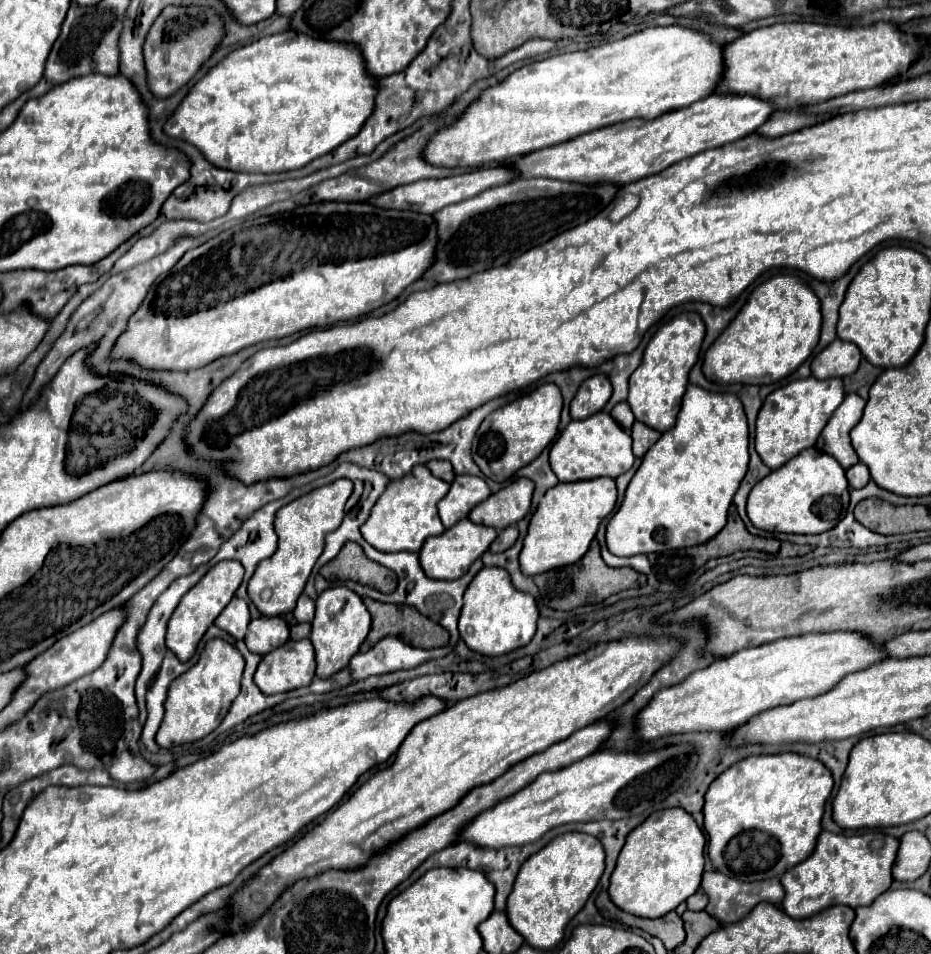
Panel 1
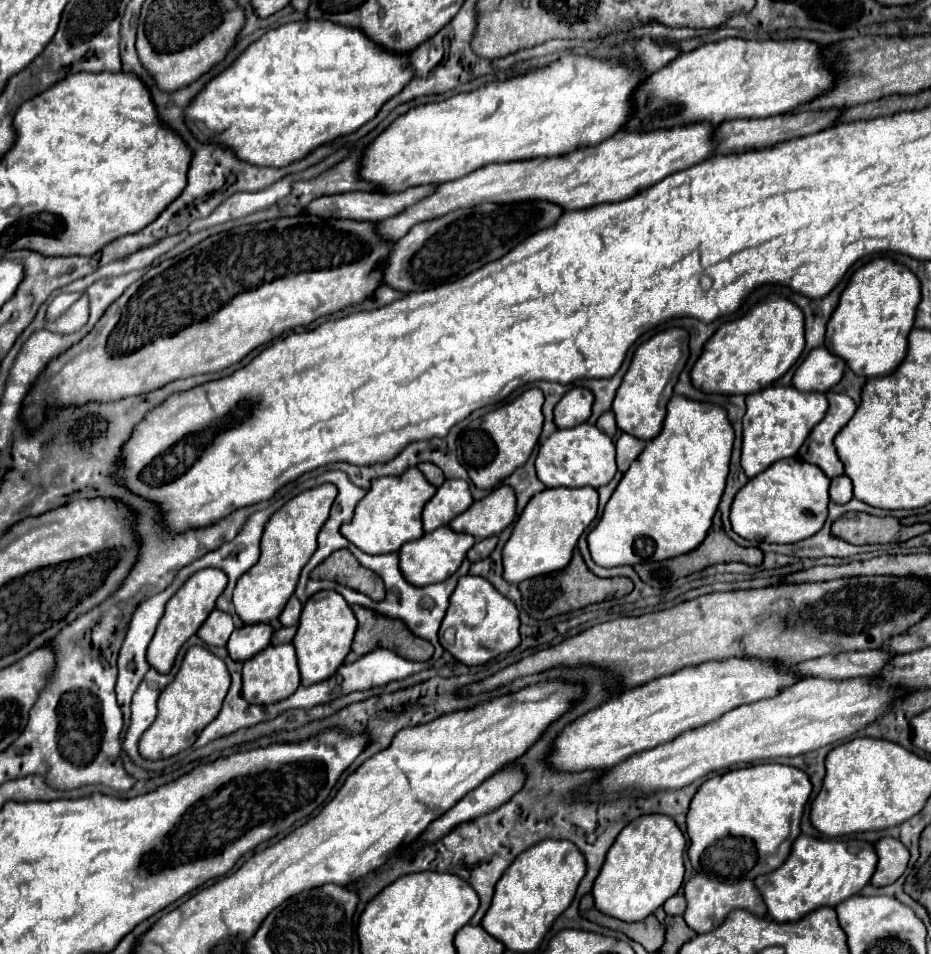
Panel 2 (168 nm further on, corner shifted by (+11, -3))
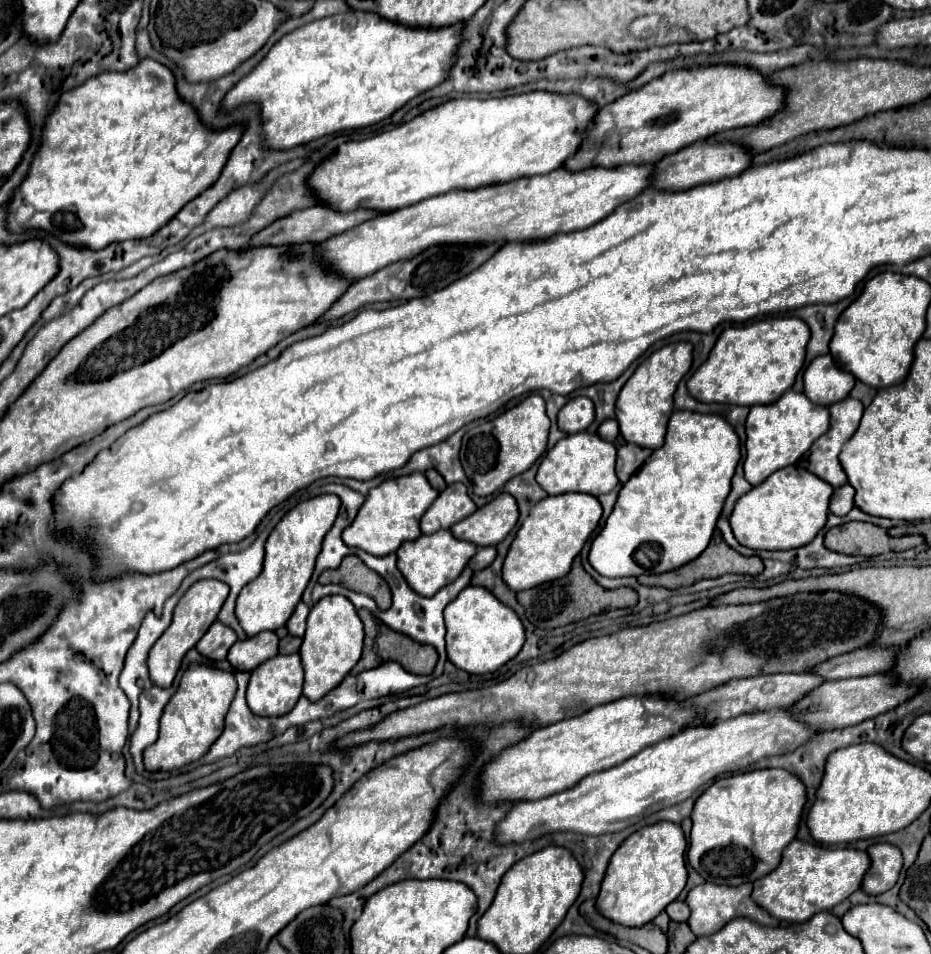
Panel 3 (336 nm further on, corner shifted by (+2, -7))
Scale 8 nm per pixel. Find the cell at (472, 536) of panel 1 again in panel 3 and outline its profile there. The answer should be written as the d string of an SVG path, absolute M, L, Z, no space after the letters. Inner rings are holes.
M439 530L429 536L423 534L413 542L401 544L401 548L395 554L397 554L397 568L407 580L409 588L413 588L413 592L417 592L419 596L433 596L461 574L461 570L467 566L467 562L475 552L477 552L475 544L457 540L449 530Z

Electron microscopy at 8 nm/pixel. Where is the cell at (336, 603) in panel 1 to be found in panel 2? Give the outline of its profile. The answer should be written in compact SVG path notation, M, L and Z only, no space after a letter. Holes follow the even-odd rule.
M322 590L308 598L304 604L300 626L294 636L294 648L298 656L298 668L302 674L302 686L312 686L316 682L326 680L336 672L336 668L344 662L350 652L350 644L356 632L356 618L348 606L348 602L334 590Z

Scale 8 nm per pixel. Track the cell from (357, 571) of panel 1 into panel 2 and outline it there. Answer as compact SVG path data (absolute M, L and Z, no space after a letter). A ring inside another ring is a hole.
M350 550L332 552L322 564L310 572L312 580L334 580L356 592L370 596L372 600L384 600L384 582L380 576L364 566L352 556Z

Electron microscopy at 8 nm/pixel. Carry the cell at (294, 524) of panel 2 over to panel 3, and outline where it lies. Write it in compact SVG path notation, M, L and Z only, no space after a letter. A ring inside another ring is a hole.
M323 494L297 504L273 528L265 544L263 572L241 590L235 606L235 616L247 636L255 636L257 632L277 630L285 626L313 574L321 542L329 532L329 528L333 526L337 512L339 512L337 496Z

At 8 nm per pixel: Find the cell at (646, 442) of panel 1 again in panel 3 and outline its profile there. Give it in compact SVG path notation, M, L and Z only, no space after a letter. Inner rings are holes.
M623 444L617 450L617 468L615 468L619 482L625 484L649 456L651 456L649 448L641 448L637 444Z

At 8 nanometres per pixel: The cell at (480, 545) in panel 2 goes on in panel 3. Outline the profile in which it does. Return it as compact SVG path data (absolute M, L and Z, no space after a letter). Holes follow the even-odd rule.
M485 546L485 548L479 548L477 550L477 554L469 560L469 568L473 570L473 572L477 572L477 570L481 570L481 568L487 568L493 560L495 560L495 546Z

